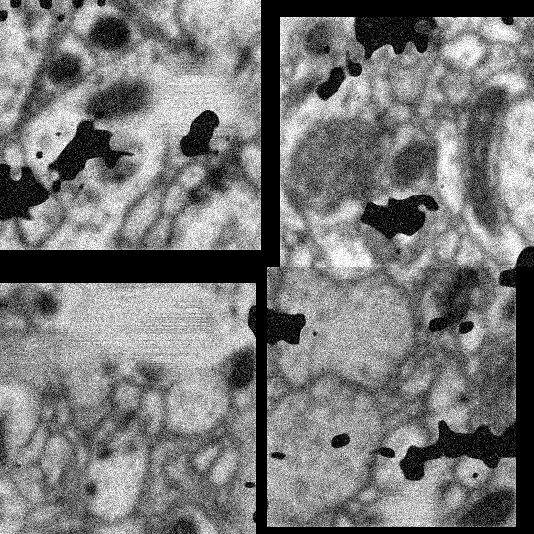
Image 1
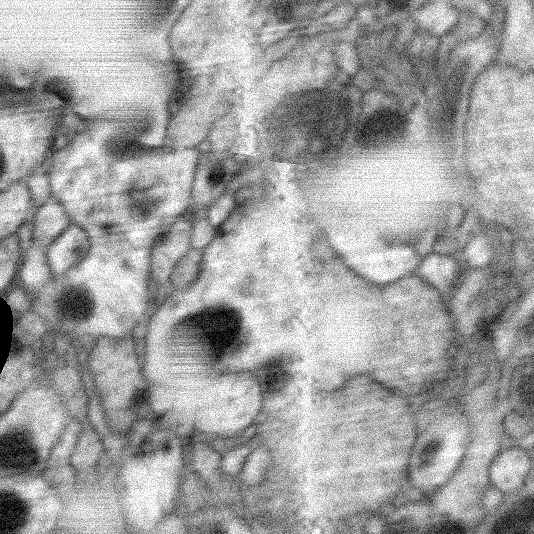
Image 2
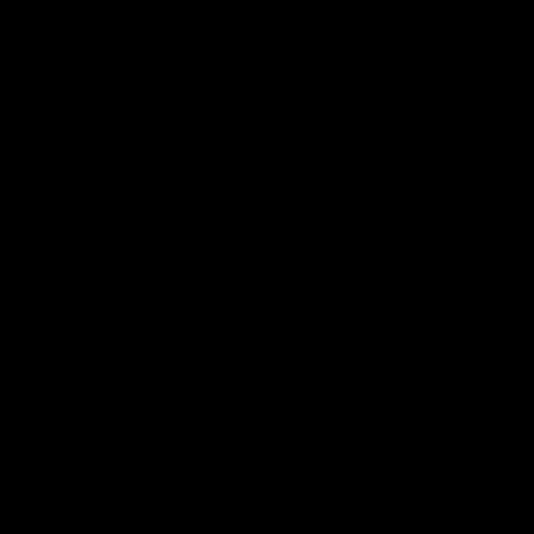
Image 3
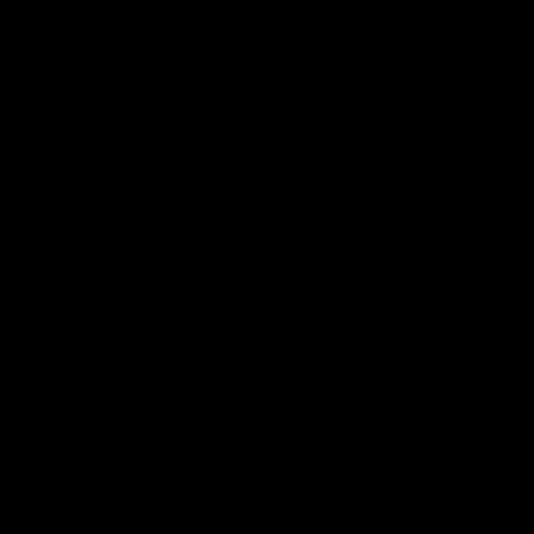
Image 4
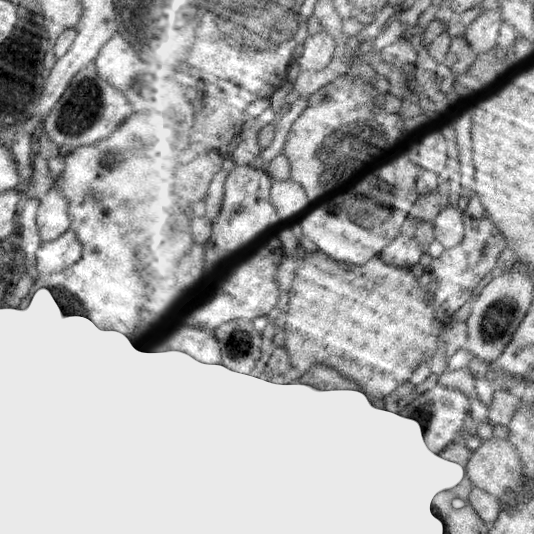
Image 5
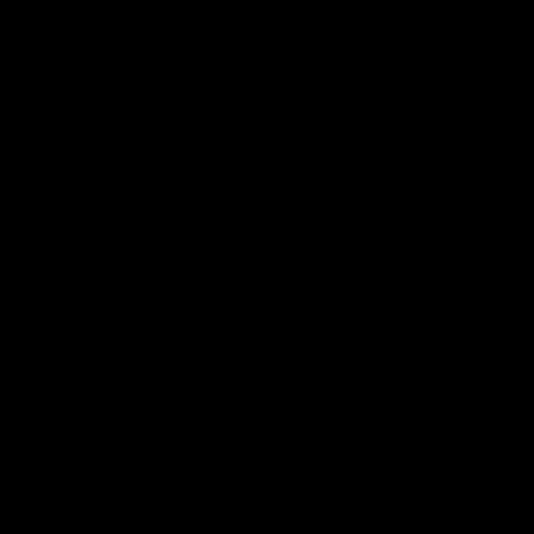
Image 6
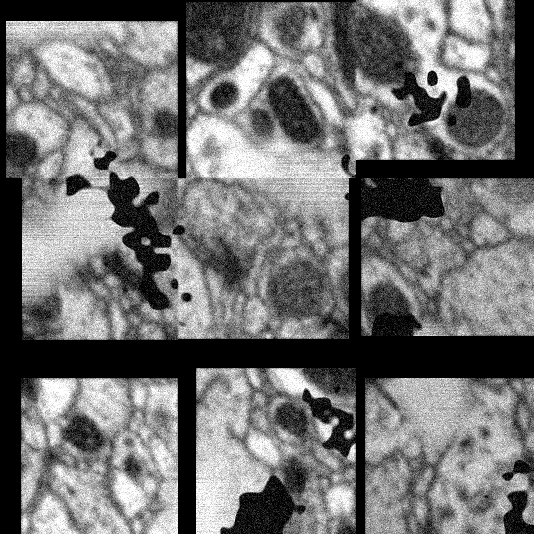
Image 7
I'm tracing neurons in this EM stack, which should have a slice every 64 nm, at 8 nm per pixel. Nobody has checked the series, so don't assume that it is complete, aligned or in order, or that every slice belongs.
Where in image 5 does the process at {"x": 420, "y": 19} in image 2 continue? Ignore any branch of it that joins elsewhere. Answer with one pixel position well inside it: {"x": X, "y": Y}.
{"x": 483, "y": 34}

